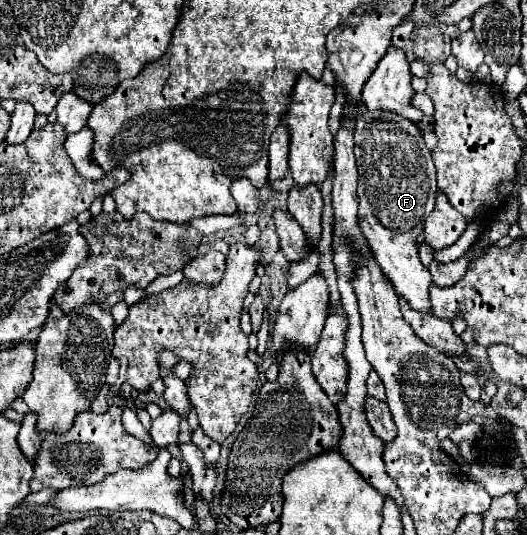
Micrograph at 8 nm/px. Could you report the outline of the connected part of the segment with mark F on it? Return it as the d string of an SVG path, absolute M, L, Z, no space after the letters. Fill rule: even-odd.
M368 110L364 116L360 116L360 120L356 120L354 154L356 154L356 166L360 172L358 224L362 228L362 234L366 236L382 272L392 280L396 292L402 294L414 310L428 312L430 310L428 286L432 284L432 276L430 276L428 268L418 258L416 240L418 240L418 234L424 230L424 220L434 210L434 200L436 200L436 170L434 170L432 152L428 150L424 136L416 122L412 122L400 114Z

